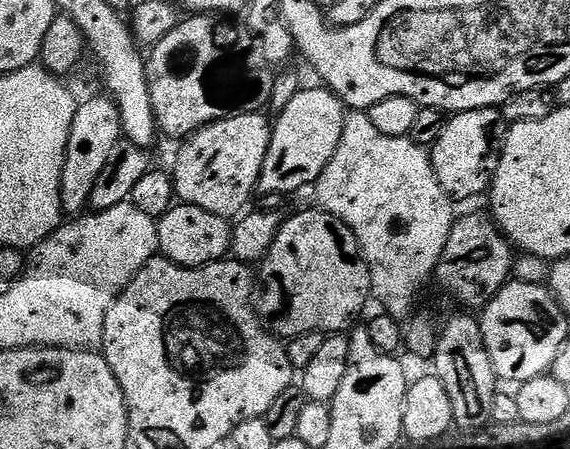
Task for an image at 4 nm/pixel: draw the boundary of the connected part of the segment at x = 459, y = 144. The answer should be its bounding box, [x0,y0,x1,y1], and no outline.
[430,108,509,203]

